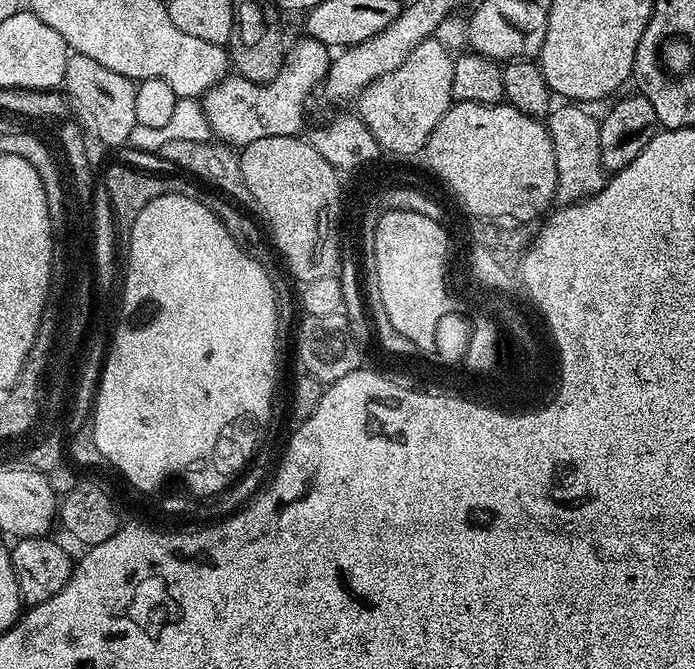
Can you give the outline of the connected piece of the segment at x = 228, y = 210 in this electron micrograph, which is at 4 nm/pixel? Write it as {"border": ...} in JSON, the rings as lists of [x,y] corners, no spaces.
{"border":[[[110,164],[103,169],[103,172],[105,172],[104,177],[102,177],[102,183],[109,194],[112,219],[117,229],[121,230],[121,228],[124,228],[123,230],[131,230],[138,218],[138,214],[142,214],[142,210],[146,210],[146,206],[150,202],[154,202],[154,198],[162,198],[166,194],[182,194],[183,196],[189,196],[195,200],[202,201],[230,230],[244,228],[248,224],[247,218],[239,212],[241,209],[235,203],[229,202],[223,195],[217,194],[215,191],[205,190],[199,183],[193,182],[183,175],[159,176],[156,172],[143,172],[142,169],[131,168],[128,164]]]}

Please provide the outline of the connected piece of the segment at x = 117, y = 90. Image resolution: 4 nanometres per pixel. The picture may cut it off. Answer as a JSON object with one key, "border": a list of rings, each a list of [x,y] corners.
{"border":[[[72,54],[66,62],[62,88],[63,91],[68,91],[67,103],[85,133],[93,132],[112,150],[119,144],[128,144],[130,130],[134,130],[137,123],[134,118],[136,84],[130,78],[114,74],[114,70],[106,70],[106,66],[94,62],[94,58]]]}

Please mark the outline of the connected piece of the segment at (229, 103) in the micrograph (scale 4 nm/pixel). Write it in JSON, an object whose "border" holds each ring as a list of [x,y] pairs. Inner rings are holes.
{"border":[[[303,38],[287,49],[278,78],[268,84],[255,84],[246,78],[229,74],[204,93],[204,113],[212,127],[213,137],[229,146],[243,146],[271,136],[300,136],[304,128],[304,103],[328,72],[330,49],[327,44]]]}

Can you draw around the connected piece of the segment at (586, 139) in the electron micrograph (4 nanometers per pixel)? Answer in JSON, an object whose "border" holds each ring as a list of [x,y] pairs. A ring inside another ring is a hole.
{"border":[[[564,102],[553,107],[546,117],[548,133],[554,142],[554,162],[558,166],[556,200],[561,205],[577,204],[603,190],[606,173],[602,166],[600,120],[587,112],[587,107],[576,102]]]}

